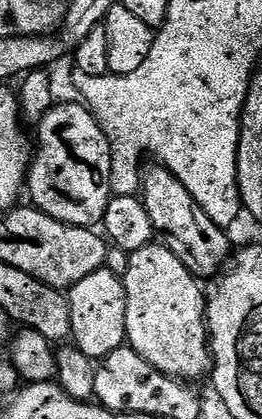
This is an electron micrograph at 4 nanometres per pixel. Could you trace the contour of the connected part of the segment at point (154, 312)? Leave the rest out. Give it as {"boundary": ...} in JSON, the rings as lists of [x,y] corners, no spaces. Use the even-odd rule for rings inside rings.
{"boundary":[[[160,242],[147,244],[142,250],[131,253],[129,270],[124,278],[126,290],[126,341],[150,366],[162,370],[162,374],[175,376],[185,382],[197,382],[209,375],[212,362],[210,337],[206,323],[206,292],[200,289],[201,281],[178,262],[178,258]]]}

